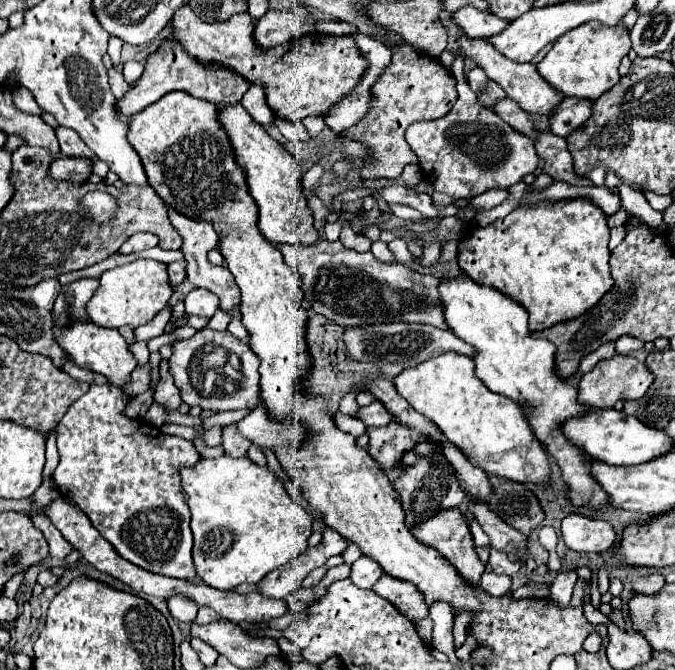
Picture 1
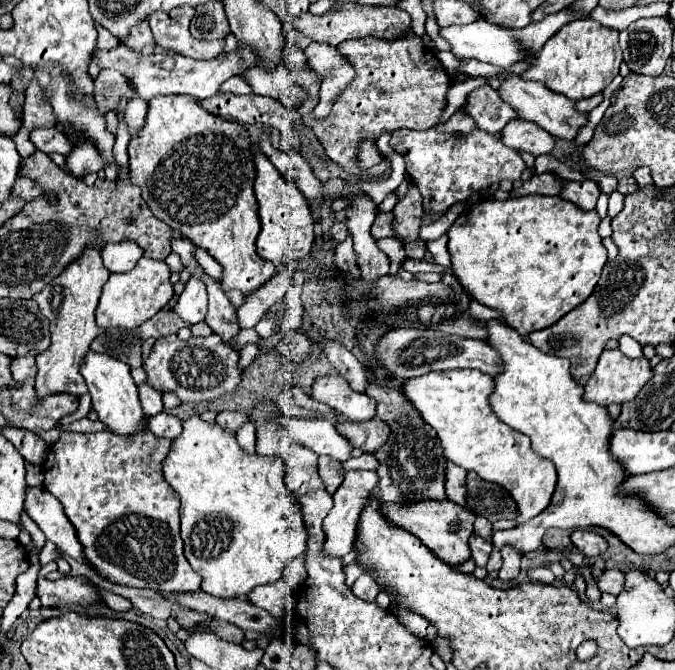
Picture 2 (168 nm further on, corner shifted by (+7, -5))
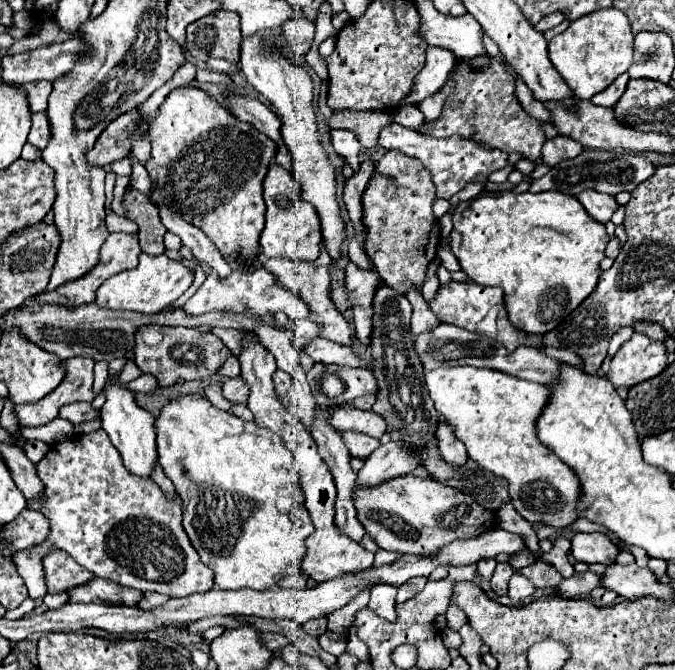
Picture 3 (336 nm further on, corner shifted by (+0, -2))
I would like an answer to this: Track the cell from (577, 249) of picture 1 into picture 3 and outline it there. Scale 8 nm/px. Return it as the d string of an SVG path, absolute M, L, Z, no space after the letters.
M512 191L501 192L483 192L480 197L476 199L470 199L470 201L464 201L456 207L454 211L454 229L450 233L450 249L452 253L456 255L462 271L468 275L470 281L478 283L478 285L490 285L490 287L502 287L504 291L504 303L506 303L506 309L508 309L508 321L518 329L518 331L524 331L524 333L530 333L530 335L544 335L546 331L554 329L564 317L568 317L598 285L598 277L600 277L600 263L602 259L606 257L604 251L606 251L606 245L610 241L610 235L606 233L606 227L598 221L594 221L586 209L578 203L576 197L570 197L566 193L560 193L560 191L546 191L546 193L522 193L522 195L514 195Z

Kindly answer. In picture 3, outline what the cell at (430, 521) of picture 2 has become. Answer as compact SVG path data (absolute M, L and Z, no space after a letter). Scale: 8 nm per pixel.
M404 475L390 479L372 489L354 489L354 505L358 519L368 535L388 551L434 555L456 539L470 539L488 531L496 517L472 499L466 499L454 487L446 487L430 477L420 479L416 475Z

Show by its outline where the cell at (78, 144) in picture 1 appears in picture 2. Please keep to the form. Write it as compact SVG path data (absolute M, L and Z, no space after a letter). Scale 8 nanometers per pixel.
M35 128L35 130L31 130L29 140L35 144L37 150L41 150L45 154L59 152L59 154L67 156L73 150L69 138L65 134L61 134L59 128Z

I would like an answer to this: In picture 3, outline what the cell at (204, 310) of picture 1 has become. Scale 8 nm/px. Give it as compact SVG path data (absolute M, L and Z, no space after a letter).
M264 267L256 269L254 273L242 273L242 271L234 271L228 281L222 281L216 273L210 273L206 277L206 281L202 283L202 287L184 303L182 307L188 315L198 317L206 311L232 311L232 313L242 313L244 309L252 309L258 315L266 315L266 313L276 313L276 311L286 311L290 319L306 319L308 317L308 307L306 303L302 303L302 299L298 299L298 295L290 293L284 287L276 287L274 285L274 275L270 271L266 271Z

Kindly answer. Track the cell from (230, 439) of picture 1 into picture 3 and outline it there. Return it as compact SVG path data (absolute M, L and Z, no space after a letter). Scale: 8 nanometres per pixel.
M236 377L236 379L226 381L222 393L224 393L224 397L226 397L230 403L246 405L246 401L248 401L248 387L246 387L246 383L242 381L242 377Z

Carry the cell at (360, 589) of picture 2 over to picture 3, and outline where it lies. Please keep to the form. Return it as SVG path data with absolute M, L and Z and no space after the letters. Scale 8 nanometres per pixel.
M378 583L374 585L372 593L370 593L370 603L368 607L388 619L388 621L394 621L396 619L396 611L394 611L394 601L396 601L396 589L392 585L384 585L384 583Z

